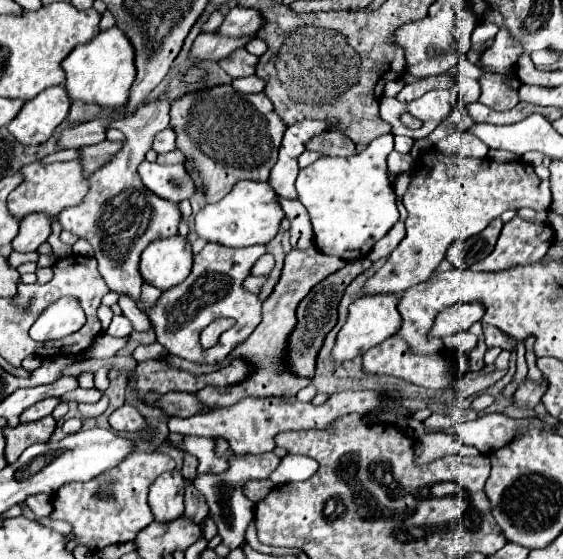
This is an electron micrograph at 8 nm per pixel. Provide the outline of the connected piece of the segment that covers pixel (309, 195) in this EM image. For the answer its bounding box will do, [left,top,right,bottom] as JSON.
[296,134,398,260]

